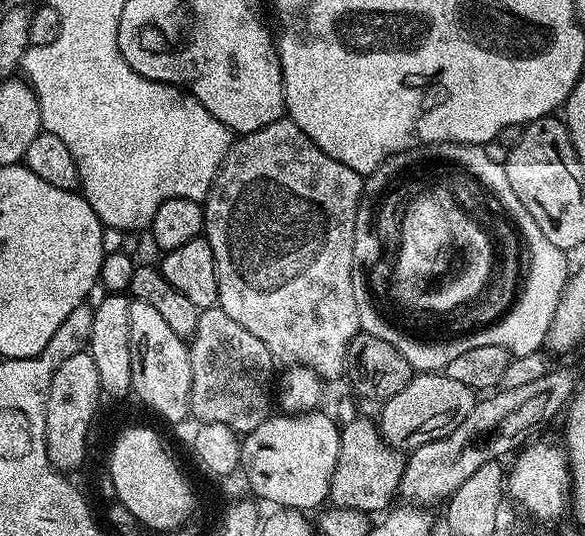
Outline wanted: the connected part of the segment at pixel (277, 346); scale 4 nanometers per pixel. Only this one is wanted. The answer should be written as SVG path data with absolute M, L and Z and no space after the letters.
M282 116L279 121L267 124L250 134L242 134L234 141L227 156L221 161L221 167L213 178L213 186L203 203L205 211L203 237L211 244L211 252L215 256L215 276L219 284L217 300L221 310L227 312L227 316L231 316L235 324L243 324L243 328L247 328L251 336L263 340L263 344L267 344L267 348L278 363L309 366L323 380L342 377L345 374L347 348L353 337L361 330L359 311L355 309L354 290L351 289L351 278L355 267L353 261L355 212L357 201L361 199L362 193L362 175L347 168L347 164L339 164L339 160L331 160L331 156L327 156L327 152L320 150L294 122Z

